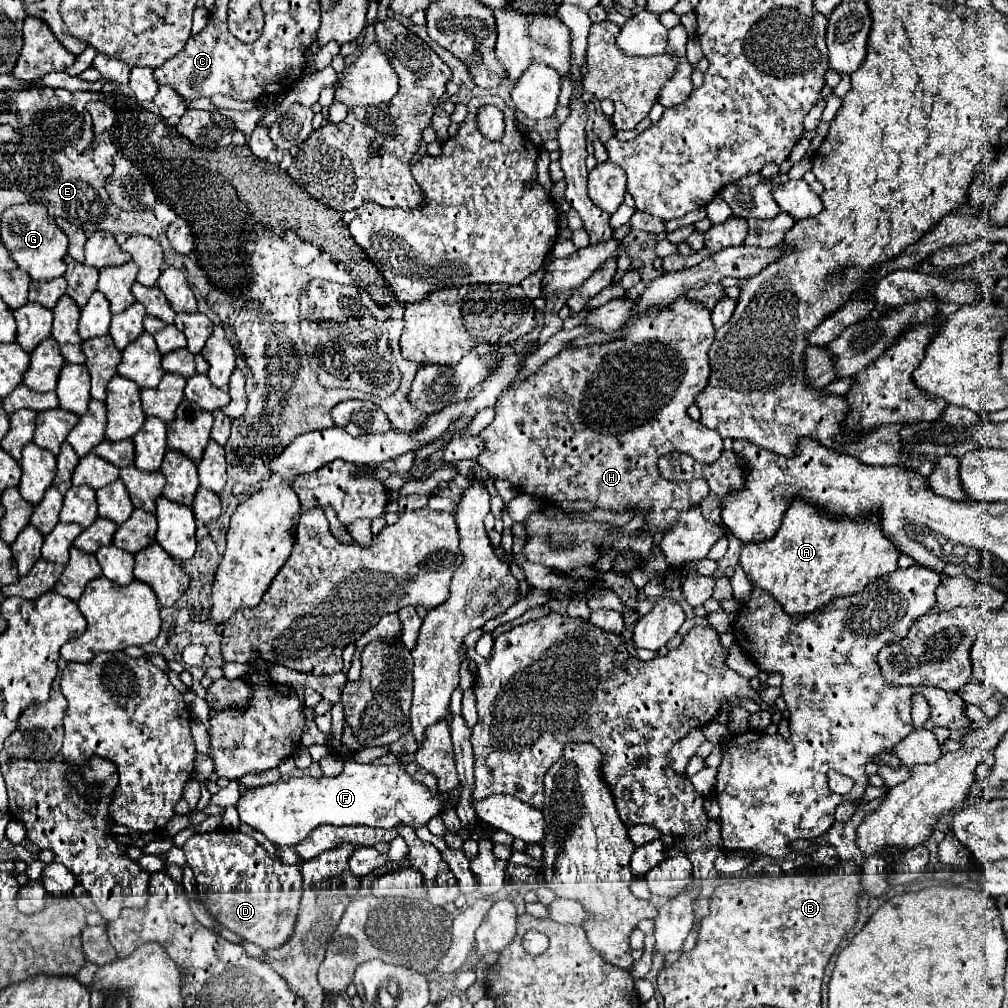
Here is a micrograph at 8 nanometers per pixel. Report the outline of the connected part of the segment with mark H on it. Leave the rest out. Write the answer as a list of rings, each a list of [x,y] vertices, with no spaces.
[[[679,297],[677,301],[665,305],[665,307],[653,307],[645,313],[637,313],[633,315],[627,325],[625,325],[627,333],[619,339],[607,341],[607,343],[599,343],[599,345],[591,345],[591,347],[567,347],[563,349],[559,355],[551,357],[545,365],[541,365],[541,369],[537,373],[533,373],[531,377],[519,381],[517,385],[511,385],[509,389],[501,391],[497,403],[495,403],[495,419],[477,435],[483,443],[485,449],[483,453],[477,457],[477,463],[495,479],[507,479],[509,483],[513,483],[513,487],[521,493],[529,493],[539,497],[541,501],[551,501],[551,503],[561,503],[561,501],[579,501],[579,499],[587,499],[593,501],[597,507],[605,509],[605,511],[617,511],[617,513],[625,513],[629,509],[633,509],[635,515],[645,513],[647,521],[643,525],[643,529],[639,533],[649,533],[651,537],[655,533],[665,535],[665,531],[669,531],[673,527],[673,521],[677,521],[679,513],[683,513],[685,509],[691,509],[693,505],[699,505],[701,499],[707,497],[709,493],[709,483],[701,477],[701,479],[693,479],[693,481],[667,481],[661,477],[657,461],[663,455],[669,453],[685,453],[689,457],[693,457],[699,463],[705,465],[713,465],[713,461],[717,461],[717,457],[721,457],[723,453],[723,439],[713,433],[711,429],[707,429],[701,423],[695,423],[687,409],[697,401],[697,393],[701,393],[701,389],[705,389],[705,385],[709,383],[709,359],[707,359],[707,351],[715,339],[715,329],[711,323],[711,309],[707,309],[705,305],[701,305],[699,301],[689,301],[687,297]]]

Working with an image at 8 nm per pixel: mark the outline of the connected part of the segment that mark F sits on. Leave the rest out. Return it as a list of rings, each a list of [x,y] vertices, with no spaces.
[[[345,761],[345,767],[337,777],[291,777],[289,781],[247,789],[237,801],[239,819],[263,833],[277,849],[295,847],[321,823],[381,829],[393,829],[395,825],[405,823],[417,829],[419,825],[427,825],[427,821],[445,807],[447,795],[433,793],[425,785],[413,781],[401,765],[377,767],[361,765],[357,761]]]

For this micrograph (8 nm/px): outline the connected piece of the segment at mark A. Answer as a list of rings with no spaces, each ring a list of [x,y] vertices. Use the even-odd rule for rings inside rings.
[[[799,499],[785,511],[775,537],[761,543],[747,543],[739,555],[747,579],[775,597],[785,613],[793,617],[823,609],[837,597],[859,593],[877,581],[877,577],[899,569],[897,559],[899,551],[883,537],[877,517],[865,521],[829,519],[817,513],[817,507]]]

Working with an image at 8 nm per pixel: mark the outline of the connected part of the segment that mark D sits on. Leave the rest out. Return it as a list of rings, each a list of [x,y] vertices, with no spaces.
[[[215,829],[209,833],[195,833],[183,845],[187,865],[195,873],[199,901],[207,907],[207,911],[229,931],[239,937],[259,945],[261,949],[279,947],[289,939],[289,929],[293,929],[293,917],[297,917],[297,907],[303,891],[303,881],[299,873],[299,865],[285,865],[277,859],[271,859],[265,849],[261,849],[253,837],[247,837],[233,829]]]

